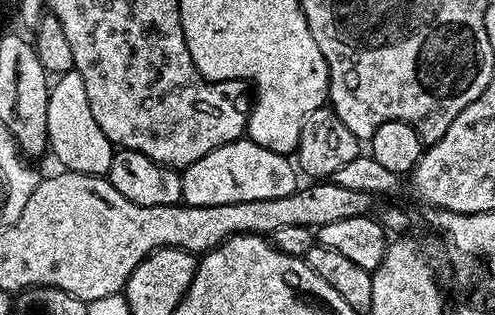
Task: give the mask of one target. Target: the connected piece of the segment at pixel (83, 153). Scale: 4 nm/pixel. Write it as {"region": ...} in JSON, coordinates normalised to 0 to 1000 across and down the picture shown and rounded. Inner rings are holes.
{"region":[[[156,235],[117,241],[115,257],[101,267],[95,295],[95,460],[129,543],[214,559],[220,511],[228,511],[228,457],[212,422],[204,422],[204,397],[196,397],[188,375],[180,295],[168,289],[168,260]]]}

